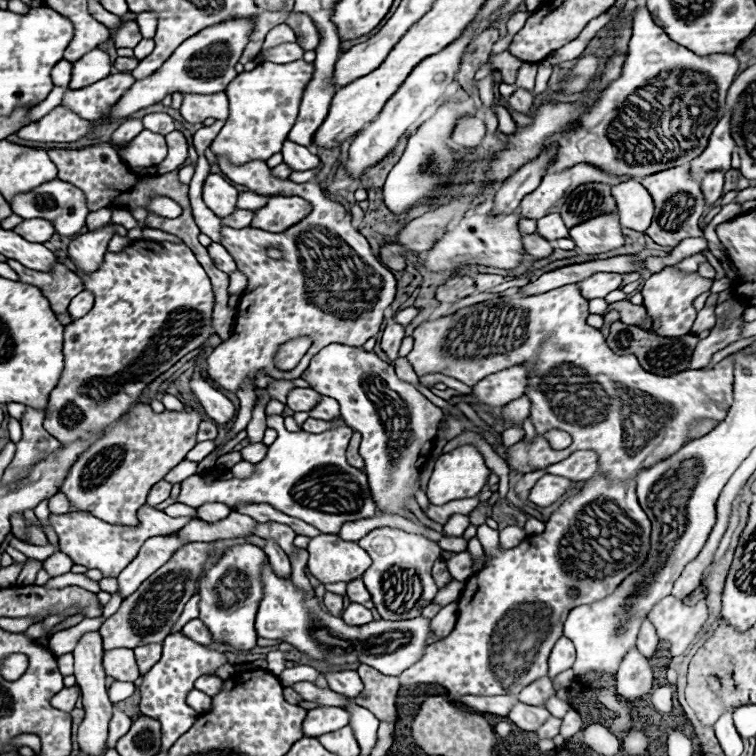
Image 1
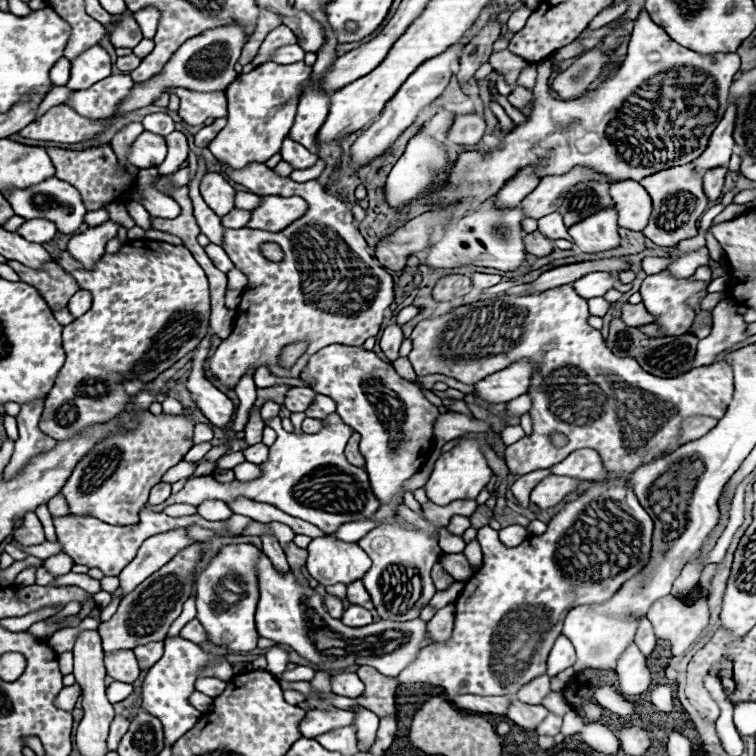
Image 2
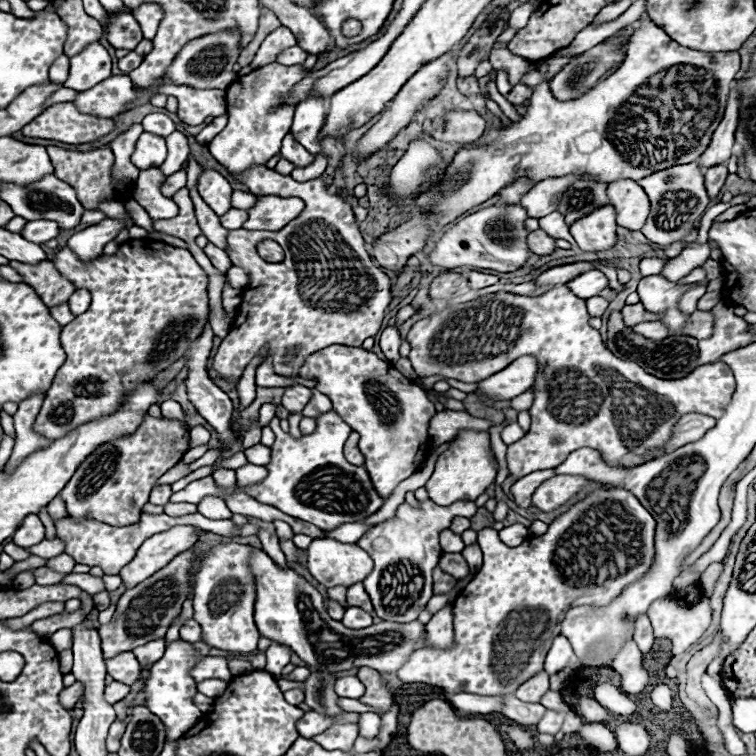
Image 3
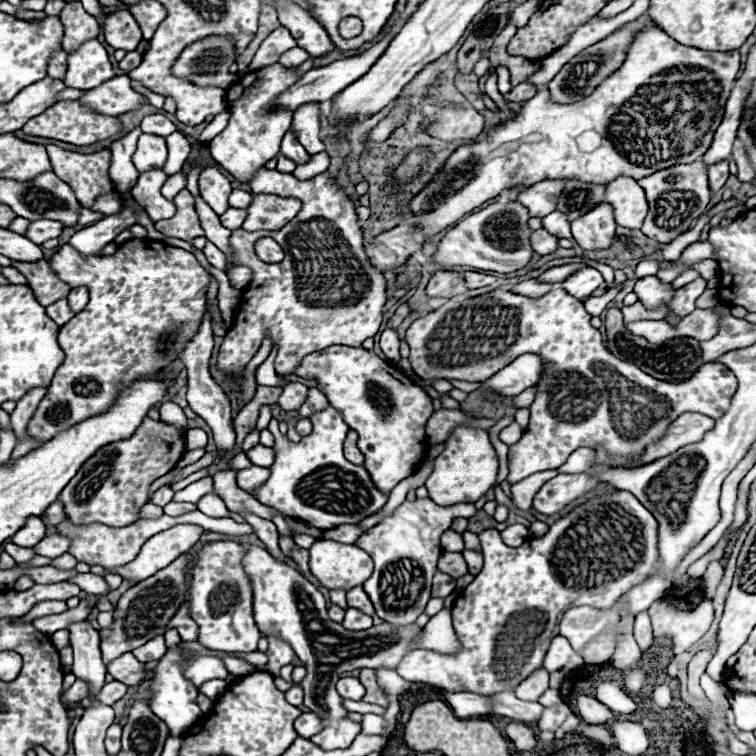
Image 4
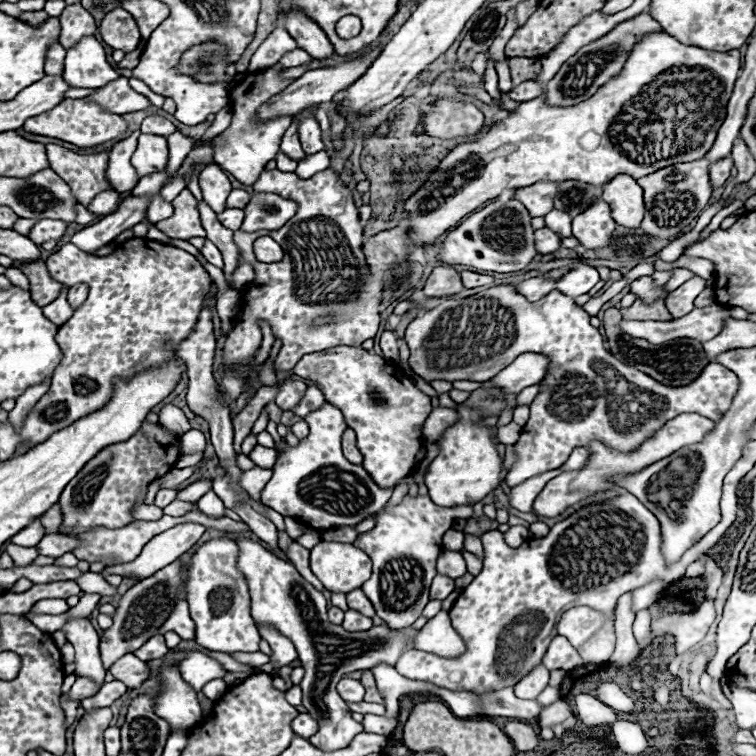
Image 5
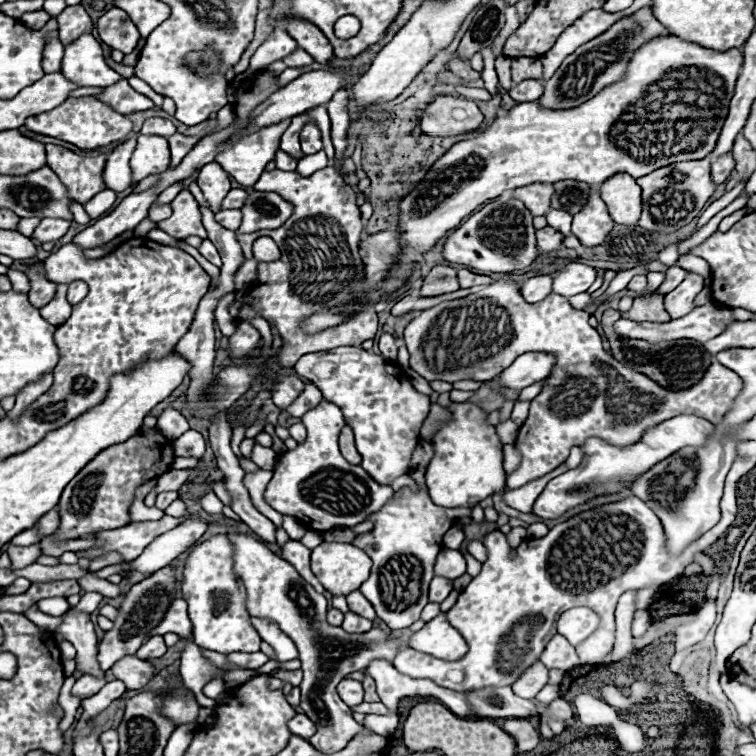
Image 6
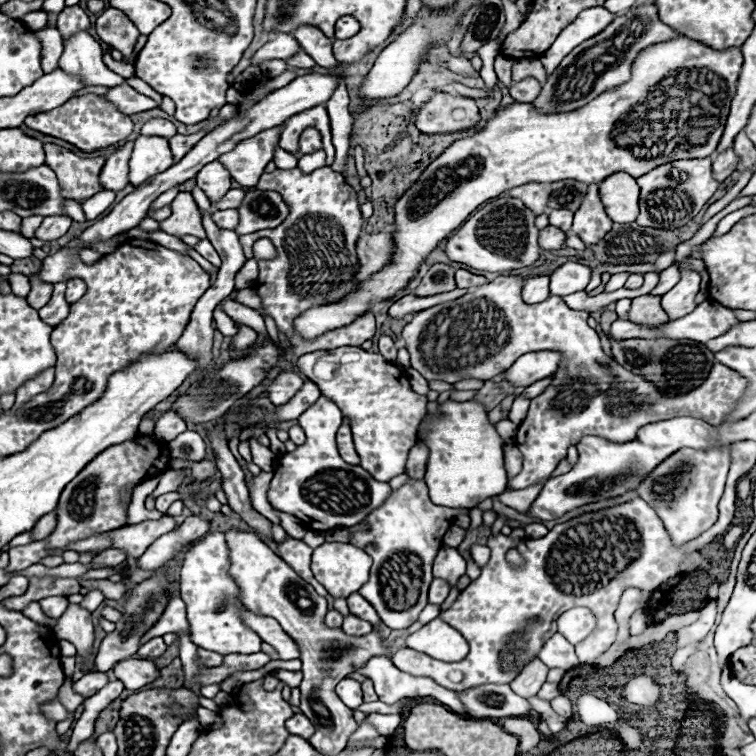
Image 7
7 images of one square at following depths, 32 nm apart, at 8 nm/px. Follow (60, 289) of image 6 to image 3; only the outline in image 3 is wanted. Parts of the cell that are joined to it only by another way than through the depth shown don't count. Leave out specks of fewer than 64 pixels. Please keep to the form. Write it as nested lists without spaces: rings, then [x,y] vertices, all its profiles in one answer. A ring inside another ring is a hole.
[[[64,302],[64,304],[60,304],[60,306],[48,308],[48,310],[50,310],[50,316],[52,316],[56,322],[60,322],[60,326],[68,324],[70,320],[74,320],[74,314],[70,312],[70,308],[68,308],[68,304],[66,302]]]

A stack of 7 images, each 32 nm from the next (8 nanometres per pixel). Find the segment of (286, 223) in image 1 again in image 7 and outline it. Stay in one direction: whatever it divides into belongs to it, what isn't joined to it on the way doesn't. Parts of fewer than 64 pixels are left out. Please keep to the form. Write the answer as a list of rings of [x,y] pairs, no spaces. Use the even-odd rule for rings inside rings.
[[[252,190],[246,192],[242,206],[236,208],[240,222],[236,226],[238,234],[252,234],[264,228],[276,228],[286,216],[288,206],[278,192]]]

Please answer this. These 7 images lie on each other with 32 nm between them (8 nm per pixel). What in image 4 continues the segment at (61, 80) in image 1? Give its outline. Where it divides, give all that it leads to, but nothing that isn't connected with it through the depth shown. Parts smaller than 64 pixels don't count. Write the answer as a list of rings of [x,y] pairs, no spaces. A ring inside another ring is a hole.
[[[62,48],[52,54],[52,58],[50,58],[50,62],[48,62],[48,68],[46,68],[52,78],[64,80],[64,74],[66,74],[66,56],[68,56],[68,54],[66,54]]]

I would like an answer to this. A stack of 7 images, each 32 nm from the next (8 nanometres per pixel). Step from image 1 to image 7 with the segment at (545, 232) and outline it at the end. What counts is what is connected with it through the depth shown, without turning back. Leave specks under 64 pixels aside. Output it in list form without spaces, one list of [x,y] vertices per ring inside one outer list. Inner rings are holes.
[[[550,210],[548,216],[550,216],[550,224],[552,224],[552,226],[562,228],[564,232],[570,230],[570,226],[572,226],[572,216],[574,216],[574,214],[570,214],[570,210]]]

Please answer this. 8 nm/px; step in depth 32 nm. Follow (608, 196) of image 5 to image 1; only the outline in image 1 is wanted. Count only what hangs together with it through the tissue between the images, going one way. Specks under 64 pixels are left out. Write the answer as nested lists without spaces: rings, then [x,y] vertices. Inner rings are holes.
[[[628,180],[612,186],[612,194],[618,206],[622,228],[644,232],[650,226],[654,214],[654,202],[648,190],[644,190],[640,182]]]

